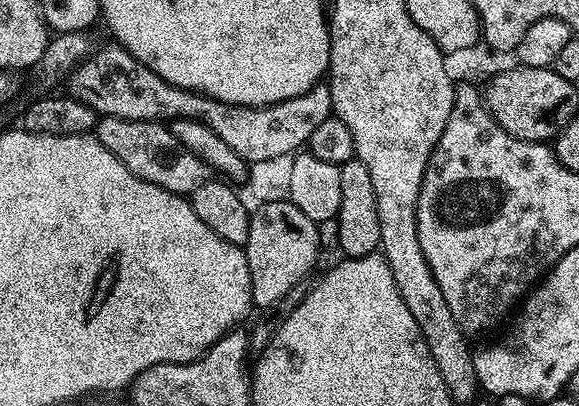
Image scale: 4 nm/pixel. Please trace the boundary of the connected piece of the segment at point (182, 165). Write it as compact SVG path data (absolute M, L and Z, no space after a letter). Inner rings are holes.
M101 116L97 122L95 135L100 144L107 146L107 150L111 150L111 154L115 154L115 158L119 158L119 162L123 162L123 166L127 166L127 170L131 170L131 174L135 174L152 184L157 184L161 188L166 188L169 192L191 194L203 178L201 160L195 158L195 154L191 154L191 150L187 150L187 146L183 146L179 142L179 138L175 138L175 134L171 134L164 123Z

